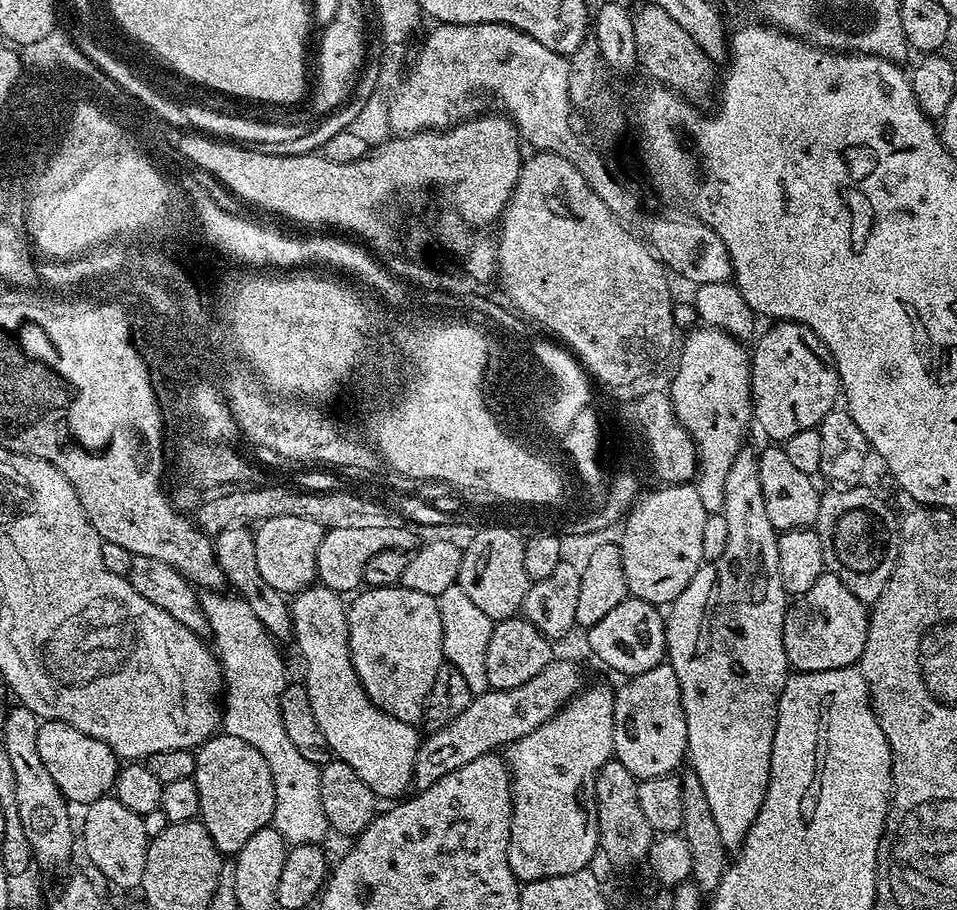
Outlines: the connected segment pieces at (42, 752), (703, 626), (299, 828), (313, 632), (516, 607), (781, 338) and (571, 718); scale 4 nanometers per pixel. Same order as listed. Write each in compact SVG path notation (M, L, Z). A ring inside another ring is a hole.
M45 720L38 730L38 755L46 765L54 786L64 795L69 805L87 806L98 798L109 795L116 787L118 757L106 742L82 734L61 720Z
M742 450L730 470L730 474L724 483L724 506L722 515L728 523L728 542L726 550L720 555L715 563L708 562L701 567L696 576L678 594L678 598L672 601L670 611L666 616L666 627L668 629L668 650L666 653L667 663L671 664L674 674L678 674L678 682L682 690L682 702L686 714L686 730L688 731L688 754L691 771L702 778L702 790L706 790L706 802L710 802L710 811L714 813L714 822L718 826L718 834L722 834L722 842L729 850L739 849L744 843L748 831L754 826L754 820L759 816L759 810L766 798L768 783L770 782L770 764L772 758L772 747L774 746L774 732L776 730L776 719L780 710L780 699L784 693L784 686L788 683L790 665L786 658L786 646L784 645L784 619L788 616L790 607L790 593L784 589L782 582L782 570L778 562L778 542L780 541L776 528L766 515L766 502L764 491L760 481L760 458L754 451Z
M204 590L199 593L200 597L200 605L202 606L202 610L206 614L206 618L208 619L208 632L210 633L210 640L212 636L211 643L214 645L214 651L219 659L220 668L224 671L224 691L222 694L222 732L225 736L233 736L234 738L242 738L242 742L248 743L250 746L254 746L254 750L258 750L258 754L262 754L262 758L266 758L266 766L270 766L270 778L274 778L274 814L272 815L271 827L276 828L278 830L278 834L282 834L282 838L284 839L284 843L291 846L293 844L320 844L323 841L324 835L329 835L330 829L328 823L326 822L326 814L322 810L322 790L320 789L320 768L314 763L309 762L306 757L301 754L296 747L294 747L294 742L290 742L290 738L286 735L286 726L282 726L282 694L286 690L286 686L290 683L290 676L288 676L288 668L284 665L284 660L280 657L280 652L278 649L277 641L273 640L272 635L269 634L267 629L262 626L262 622L258 622L257 616L254 615L254 610L250 610L250 606L245 602L241 596L235 594L229 594L229 596L223 596L225 593L220 590Z
M323 586L304 588L291 597L290 611L292 636L304 659L302 683L310 694L310 710L314 710L322 734L326 734L333 757L351 766L377 798L385 796L392 802L403 797L413 787L414 758L422 736L416 733L417 725L386 714L364 693L348 645L345 597Z
M484 528L464 548L462 570L458 581L460 588L466 590L466 595L473 600L474 606L482 610L493 620L499 622L515 616L524 607L526 590L530 583L526 574L526 558L524 557L524 540L519 531L511 532L508 528Z
M781 320L773 323L771 327L769 332L761 331L759 333L758 339L755 341L756 349L753 347L750 352L752 414L755 427L760 427L772 439L769 441L783 442L794 438L794 434L798 434L802 430L817 427L826 418L826 414L837 407L842 389L834 358L826 346L826 342L822 342L822 338L818 338L818 334L814 334L814 330L810 330L804 324L795 324L792 320Z
M596 684L585 687L568 704L561 708L560 713L547 720L538 730L526 734L526 738L516 740L507 745L506 759L512 770L512 821L510 822L510 842L508 843L508 861L510 870L516 875L517 880L527 882L541 880L542 878L554 878L558 874L574 874L578 870L588 868L591 860L598 856L598 814L596 813L596 779L602 766L606 766L608 760L613 759L614 753L614 706L616 705L616 692L608 689L604 684Z

